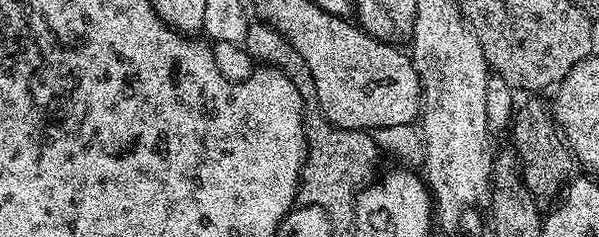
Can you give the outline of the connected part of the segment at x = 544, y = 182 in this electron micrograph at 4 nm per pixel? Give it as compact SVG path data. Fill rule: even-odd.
M530 98L526 105L515 111L512 121L514 141L512 147L522 165L522 181L524 186L539 202L550 200L565 189L568 181L575 175L576 161L558 127L554 123L551 109L542 98Z

